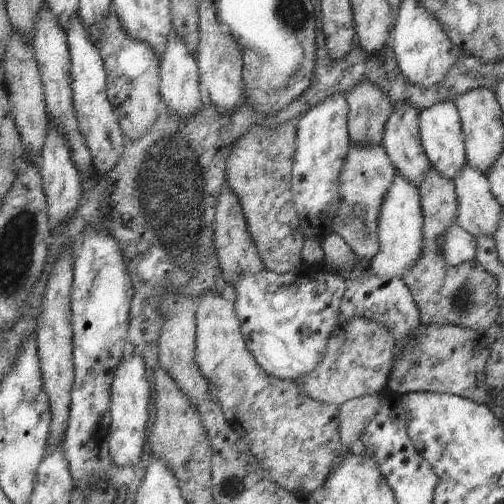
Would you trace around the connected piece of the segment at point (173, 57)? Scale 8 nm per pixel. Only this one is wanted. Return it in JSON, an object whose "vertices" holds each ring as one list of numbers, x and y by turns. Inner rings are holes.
{"vertices":[[178,33,165,44,165,50,163,50,160,57,160,76,162,79,160,92,163,105,175,110,177,116,181,116,181,118,189,118,191,114,197,114,197,110,201,109,203,103,199,102,199,92,197,92,197,86,199,86,199,82,197,82,197,64,191,58,188,44]]}

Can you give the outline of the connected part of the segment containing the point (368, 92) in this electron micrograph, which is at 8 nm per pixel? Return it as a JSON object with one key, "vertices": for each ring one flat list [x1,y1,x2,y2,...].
{"vertices":[[357,82,344,95,348,112,348,140,357,146,380,144,383,126,391,112,389,98,373,82]]}

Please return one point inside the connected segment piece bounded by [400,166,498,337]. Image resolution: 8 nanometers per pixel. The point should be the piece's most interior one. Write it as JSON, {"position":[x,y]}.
{"position":[465,295]}

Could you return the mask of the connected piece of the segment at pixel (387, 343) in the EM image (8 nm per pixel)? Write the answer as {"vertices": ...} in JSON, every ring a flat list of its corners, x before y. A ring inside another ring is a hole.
{"vertices":[[353,316,349,320,339,318,325,342,326,354,321,356,317,366,295,380,295,386,315,401,339,407,343,402,366,395,380,393,386,383,394,362,393,334,369,318]]}

